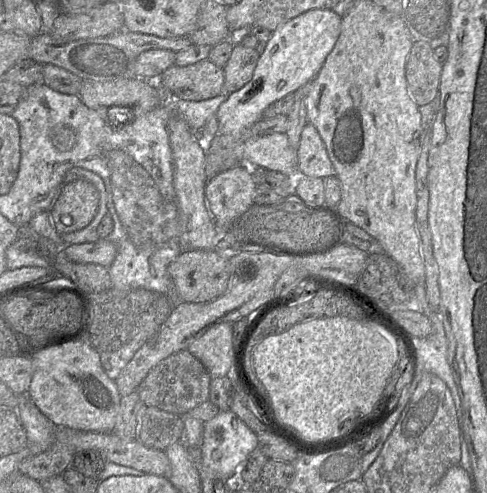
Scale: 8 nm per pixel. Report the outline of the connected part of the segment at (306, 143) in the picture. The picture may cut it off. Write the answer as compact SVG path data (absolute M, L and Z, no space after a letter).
M307 123L302 131L298 154L298 175L325 178L336 176L326 145L312 124Z

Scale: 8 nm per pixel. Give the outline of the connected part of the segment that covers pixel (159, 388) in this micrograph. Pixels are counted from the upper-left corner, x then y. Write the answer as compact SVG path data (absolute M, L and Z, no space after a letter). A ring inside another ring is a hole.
M185 349L170 355L153 367L138 386L137 392L146 406L183 416L209 400L210 377L204 365Z

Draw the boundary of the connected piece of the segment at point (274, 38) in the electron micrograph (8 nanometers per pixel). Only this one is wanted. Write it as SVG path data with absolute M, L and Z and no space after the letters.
M312 9L273 31L265 51L259 57L252 79L241 89L231 93L220 105L216 113L218 134L244 133L263 118L268 106L310 82L333 50L341 32L341 22L342 16L332 9Z

